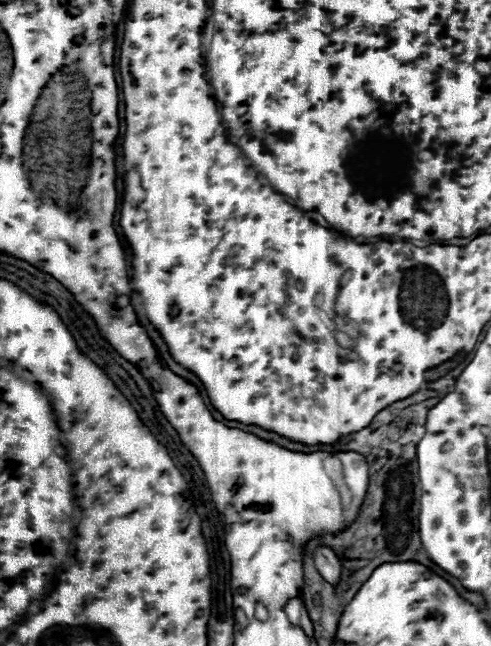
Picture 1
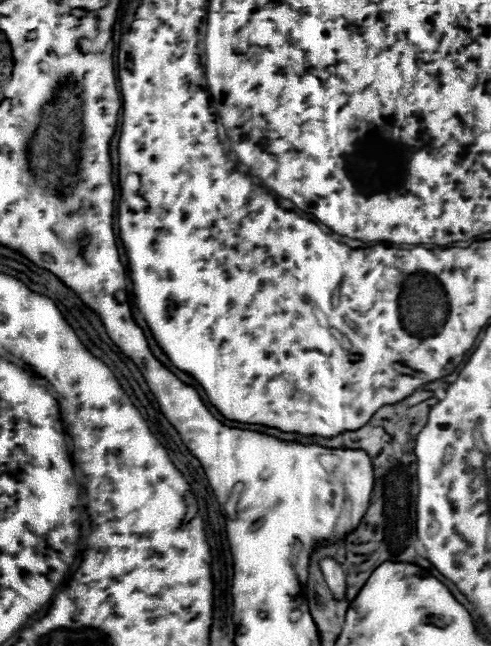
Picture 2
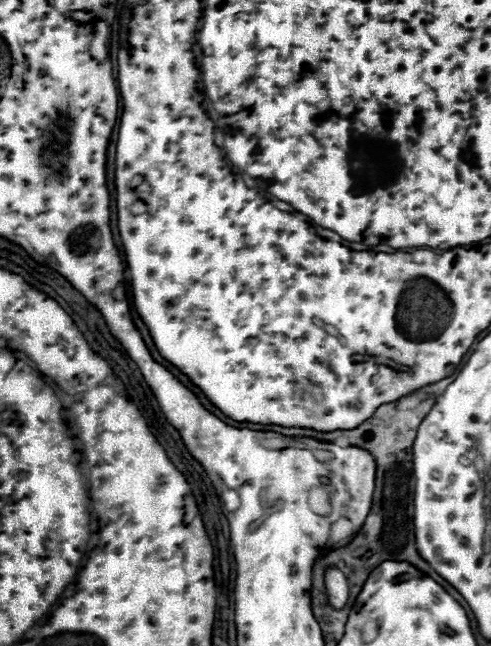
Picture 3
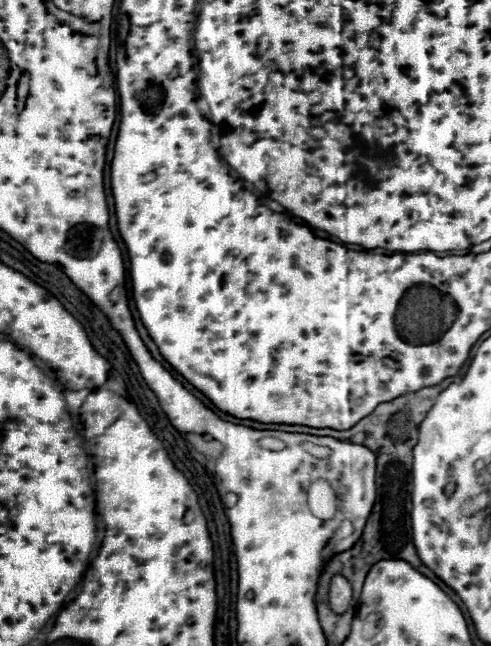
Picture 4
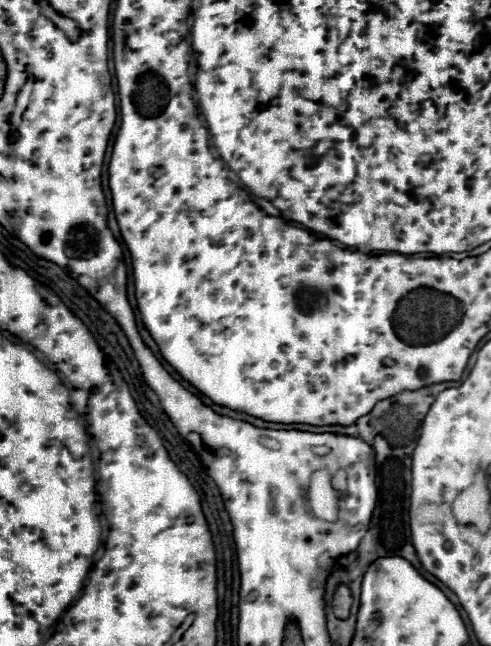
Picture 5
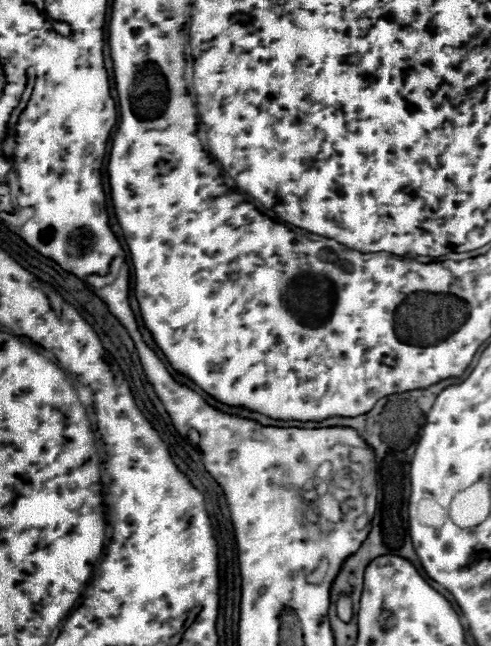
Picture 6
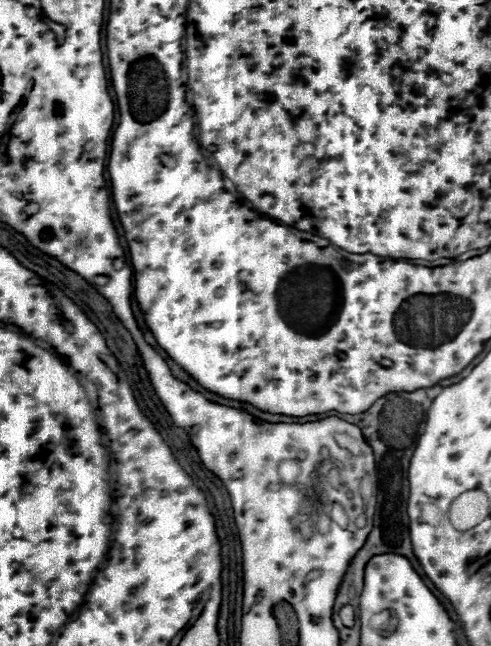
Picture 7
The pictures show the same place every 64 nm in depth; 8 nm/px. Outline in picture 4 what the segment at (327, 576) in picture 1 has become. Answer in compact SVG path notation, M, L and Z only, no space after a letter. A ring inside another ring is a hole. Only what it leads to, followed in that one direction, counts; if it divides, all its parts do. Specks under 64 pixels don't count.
M334 576L330 584L330 608L336 614L344 614L352 602L352 588L344 576Z

